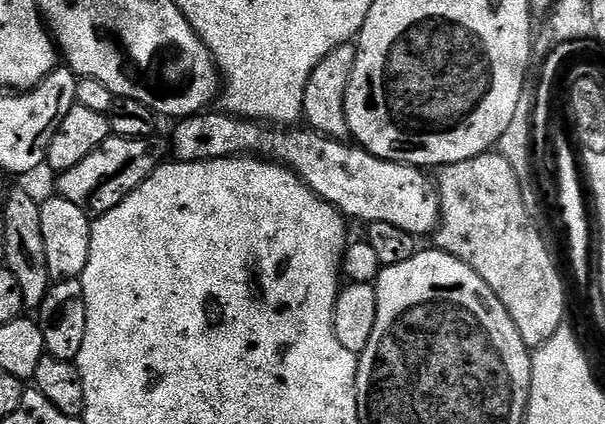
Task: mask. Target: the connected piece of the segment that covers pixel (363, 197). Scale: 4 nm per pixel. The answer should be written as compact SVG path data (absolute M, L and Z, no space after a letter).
M202 112L199 114L193 114L190 118L180 119L176 123L177 126L173 130L173 154L172 157L179 162L214 162L220 158L237 158L238 156L245 156L241 154L262 154L265 159L273 164L280 164L282 166L289 167L290 171L300 181L306 182L313 191L315 191L327 204L331 204L335 207L338 212L344 214L346 219L352 220L353 218L357 222L362 222L362 224L368 224L371 222L386 222L387 224L395 224L395 228L403 228L403 232L411 232L414 236L422 236L421 234L432 235L436 231L437 227L441 224L441 198L437 195L437 183L432 177L429 178L424 169L408 166L402 162L388 162L382 158L376 158L373 154L369 154L366 150L361 149L360 146L356 144L350 144L345 140L338 140L336 138L325 138L322 134L318 134L316 130L311 130L308 128L302 128L302 130L297 130L301 128L278 128L273 124L262 124L256 120L250 120L247 118L238 118L232 114L226 114L224 112Z

